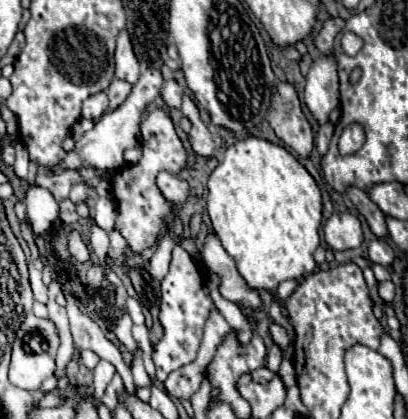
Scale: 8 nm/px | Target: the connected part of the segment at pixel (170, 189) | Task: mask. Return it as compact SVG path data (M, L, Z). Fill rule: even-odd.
M160 172L156 184L168 200L176 202L176 208L180 208L182 202L188 198L188 184L184 180L180 180L178 176L172 176L168 172Z

